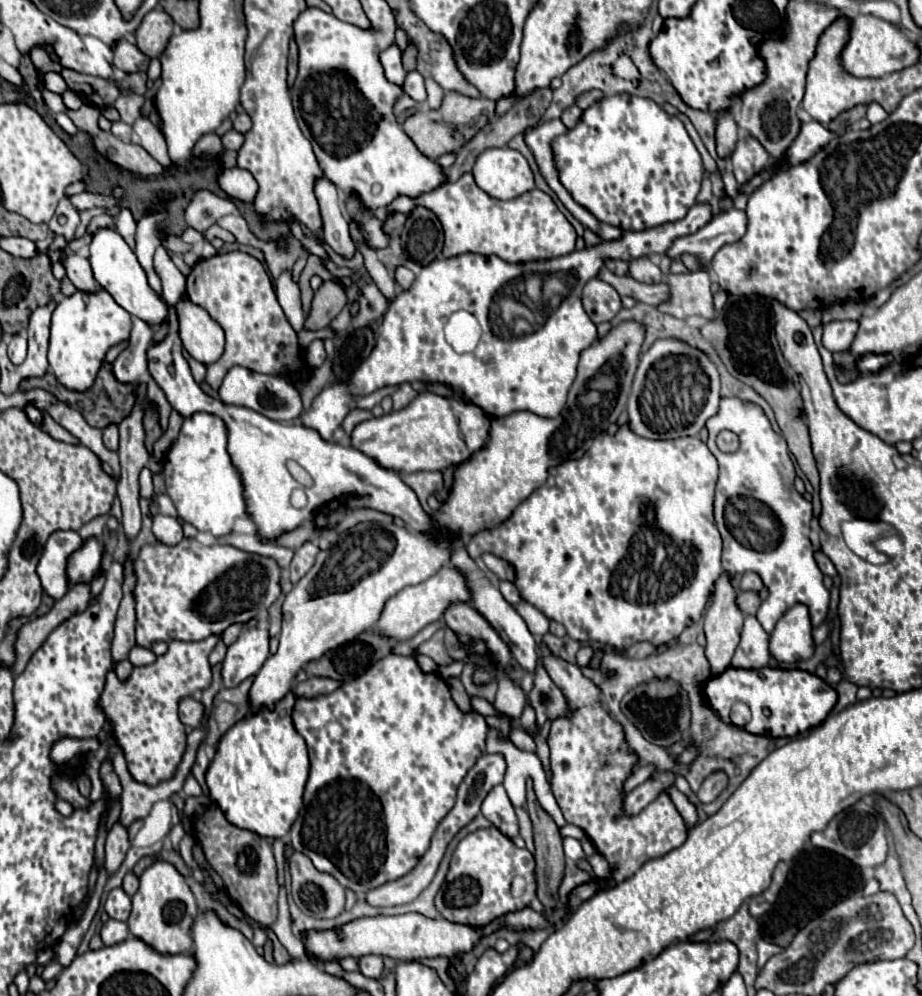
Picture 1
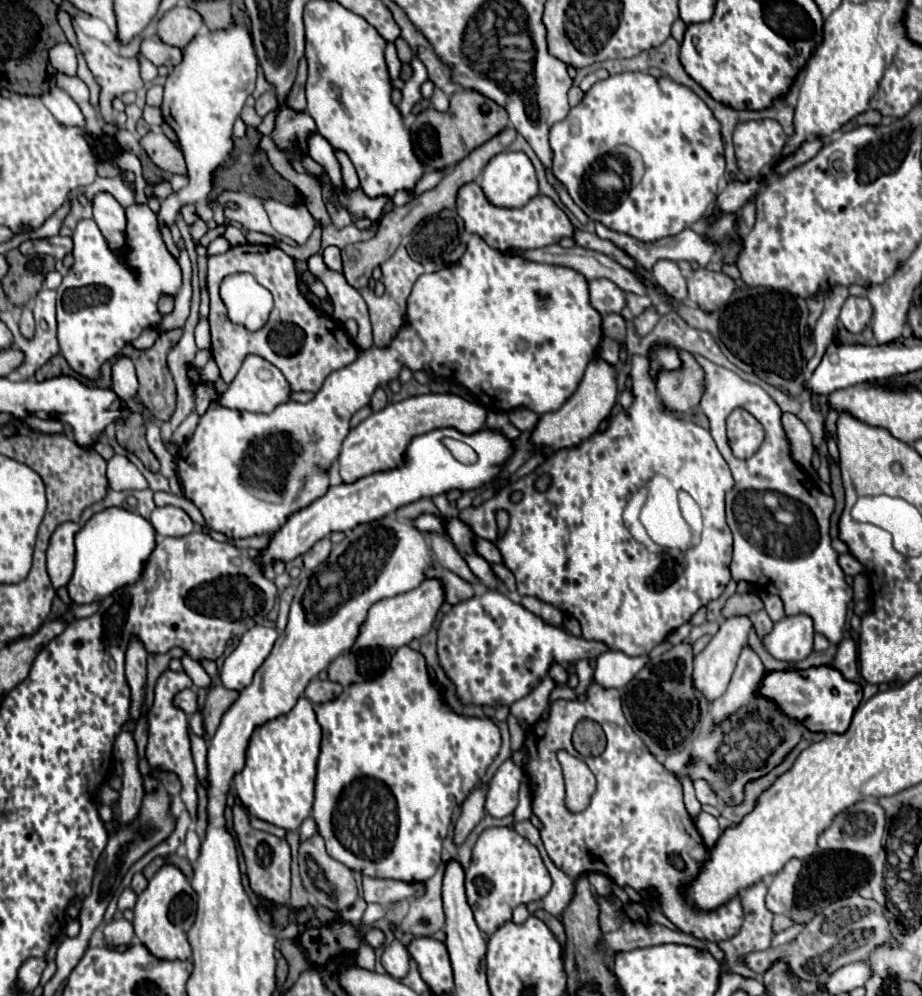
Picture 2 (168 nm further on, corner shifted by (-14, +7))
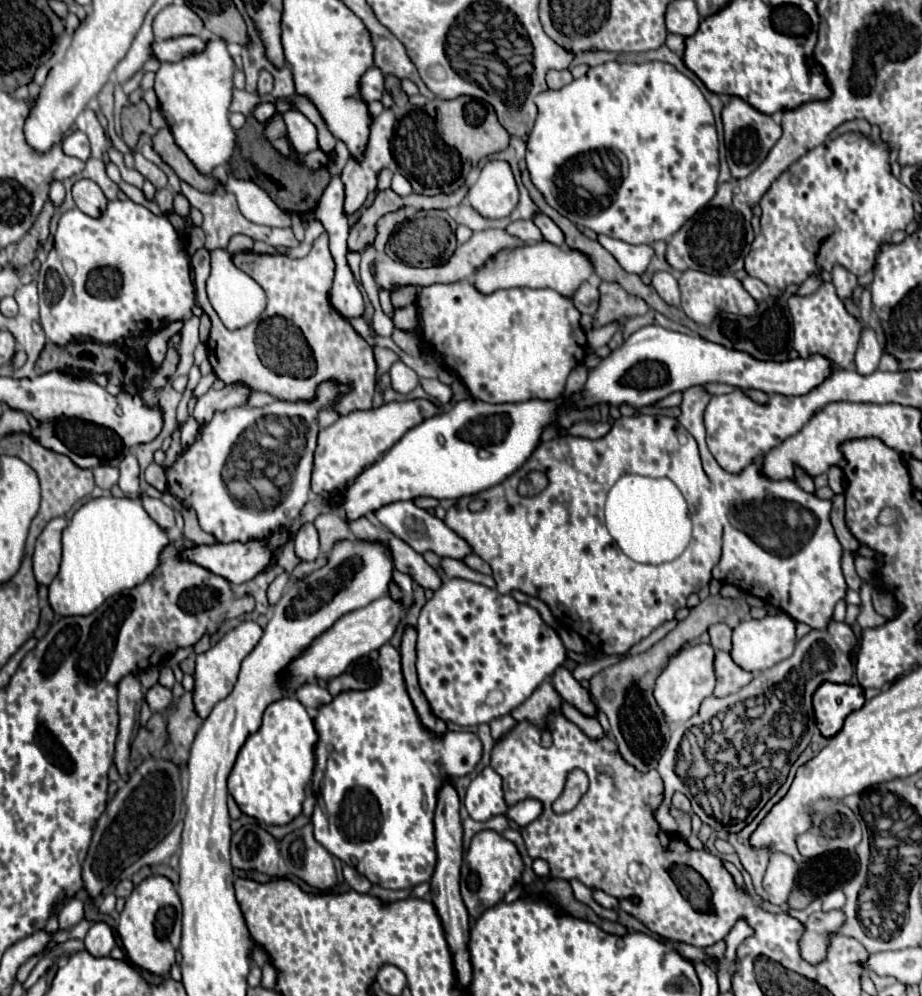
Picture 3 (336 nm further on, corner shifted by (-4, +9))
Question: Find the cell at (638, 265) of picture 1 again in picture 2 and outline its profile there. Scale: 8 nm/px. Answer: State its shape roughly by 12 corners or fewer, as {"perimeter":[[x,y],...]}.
{"perimeter":[[656,262],[652,276],[674,300],[686,300],[676,262]]}

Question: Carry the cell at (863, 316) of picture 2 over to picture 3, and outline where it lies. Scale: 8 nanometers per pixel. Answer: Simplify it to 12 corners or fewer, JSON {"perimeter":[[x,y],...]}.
{"perimeter":[[842,266],[832,268],[840,298],[856,288],[856,276]]}

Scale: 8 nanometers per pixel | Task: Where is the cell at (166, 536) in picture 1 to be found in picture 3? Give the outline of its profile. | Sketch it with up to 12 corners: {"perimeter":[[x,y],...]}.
{"perimeter":[[142,494],[142,506],[164,530],[174,530],[174,510]]}

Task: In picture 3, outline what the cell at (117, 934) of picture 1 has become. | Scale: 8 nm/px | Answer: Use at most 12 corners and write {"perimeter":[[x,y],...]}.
{"perimeter":[[96,922],[84,946],[92,956],[108,956],[114,932],[106,922]]}

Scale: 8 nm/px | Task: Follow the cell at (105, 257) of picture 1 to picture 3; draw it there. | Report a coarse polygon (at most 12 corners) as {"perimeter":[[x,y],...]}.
{"perimeter":[[76,180],[72,196],[88,216],[106,210],[106,196],[92,180]]}

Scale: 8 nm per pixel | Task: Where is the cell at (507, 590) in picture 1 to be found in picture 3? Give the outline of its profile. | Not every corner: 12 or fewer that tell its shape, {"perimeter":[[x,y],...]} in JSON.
{"perimeter":[[476,554],[462,560],[468,568],[492,574],[490,566]]}

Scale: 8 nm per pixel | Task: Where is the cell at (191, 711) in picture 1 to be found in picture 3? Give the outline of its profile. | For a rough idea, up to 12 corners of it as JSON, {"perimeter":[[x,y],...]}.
{"perimeter":[[154,684],[144,692],[144,700],[152,712],[170,708],[170,688]]}

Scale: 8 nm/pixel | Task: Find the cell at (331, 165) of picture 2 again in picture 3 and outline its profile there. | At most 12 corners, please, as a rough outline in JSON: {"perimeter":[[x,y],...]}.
{"perimeter":[[298,110],[282,112],[300,156],[318,148],[316,126]]}

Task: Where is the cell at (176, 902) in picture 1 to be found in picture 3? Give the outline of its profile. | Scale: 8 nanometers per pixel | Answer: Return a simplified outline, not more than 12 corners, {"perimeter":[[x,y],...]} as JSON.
{"perimeter":[[150,876],[126,900],[116,932],[130,962],[166,974],[182,904]]}

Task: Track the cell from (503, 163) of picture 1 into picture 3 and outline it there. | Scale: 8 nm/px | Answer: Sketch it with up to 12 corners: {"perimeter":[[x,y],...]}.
{"perimeter":[[500,160],[482,168],[468,200],[484,218],[510,216],[518,188]]}

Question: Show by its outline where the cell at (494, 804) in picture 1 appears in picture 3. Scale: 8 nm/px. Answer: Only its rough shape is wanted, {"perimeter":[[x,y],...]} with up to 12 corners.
{"perimeter":[[486,766],[468,786],[474,820],[508,810],[502,778]]}

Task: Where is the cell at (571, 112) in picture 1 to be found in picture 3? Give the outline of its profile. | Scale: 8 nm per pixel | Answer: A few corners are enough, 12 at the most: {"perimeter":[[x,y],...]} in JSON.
{"perimeter":[[550,70],[548,88],[558,90],[572,82],[568,70]]}

